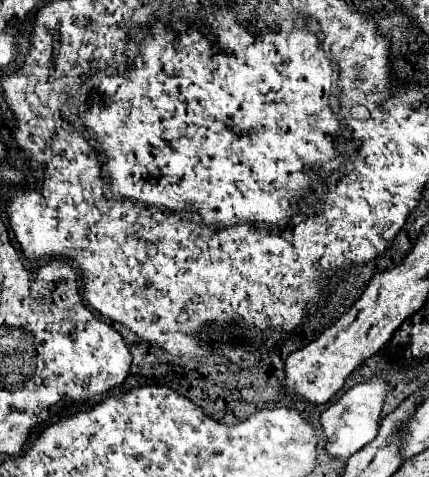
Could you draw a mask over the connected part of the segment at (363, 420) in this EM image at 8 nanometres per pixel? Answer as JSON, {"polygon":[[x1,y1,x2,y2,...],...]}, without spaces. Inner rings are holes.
{"polygon":[[368,379,352,389,346,391,346,395,327,408,320,417,322,429,324,429,324,449,332,459,348,459,360,447,368,445,378,435,380,427,380,411,386,397,386,381,384,379]]}

